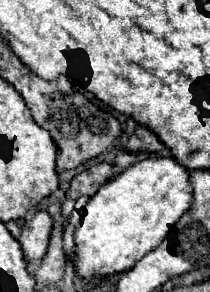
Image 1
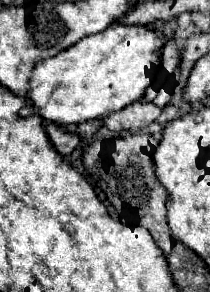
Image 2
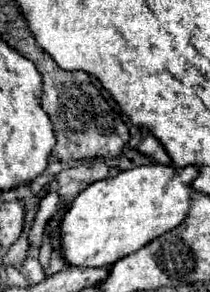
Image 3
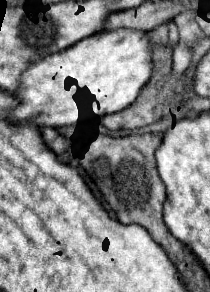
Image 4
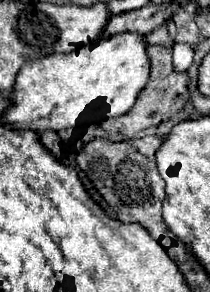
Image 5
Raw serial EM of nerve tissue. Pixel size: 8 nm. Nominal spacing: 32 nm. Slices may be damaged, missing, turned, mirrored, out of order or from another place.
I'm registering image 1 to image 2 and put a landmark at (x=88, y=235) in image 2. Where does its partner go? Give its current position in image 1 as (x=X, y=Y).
(x=94, y=56)

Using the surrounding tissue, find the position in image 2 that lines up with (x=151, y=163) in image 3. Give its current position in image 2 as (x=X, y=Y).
(x=60, y=126)

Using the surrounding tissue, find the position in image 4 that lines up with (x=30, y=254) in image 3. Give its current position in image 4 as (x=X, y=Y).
(x=187, y=43)

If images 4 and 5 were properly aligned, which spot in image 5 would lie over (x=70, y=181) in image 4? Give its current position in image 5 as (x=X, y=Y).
(x=69, y=181)

